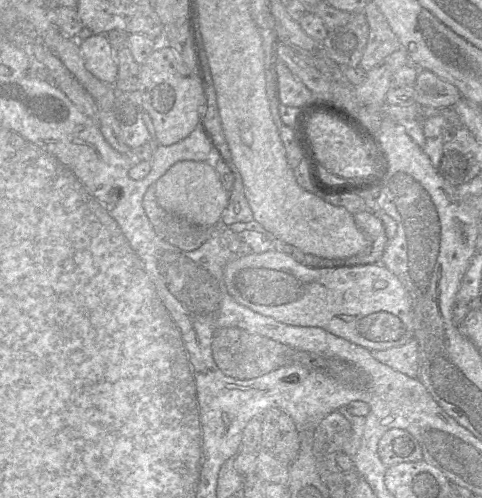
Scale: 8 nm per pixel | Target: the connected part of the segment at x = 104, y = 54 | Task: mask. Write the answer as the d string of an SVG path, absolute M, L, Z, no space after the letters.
M93 34L80 41L79 47L86 68L103 83L114 85L118 66L107 37Z

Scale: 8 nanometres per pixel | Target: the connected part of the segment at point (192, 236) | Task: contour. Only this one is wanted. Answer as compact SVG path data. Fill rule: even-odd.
M155 187L146 193L143 207L156 234L181 250L198 249L213 235L216 228L194 225L164 210L157 202Z

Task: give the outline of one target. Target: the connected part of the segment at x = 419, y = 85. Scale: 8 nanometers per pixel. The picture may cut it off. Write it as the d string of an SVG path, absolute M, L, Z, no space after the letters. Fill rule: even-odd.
M419 69L414 88L417 103L436 109L452 108L462 98L455 85L425 69Z

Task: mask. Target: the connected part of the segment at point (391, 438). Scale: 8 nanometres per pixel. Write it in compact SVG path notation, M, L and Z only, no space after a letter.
M392 428L383 434L378 443L378 454L387 467L423 459L419 442L411 433L401 428Z

